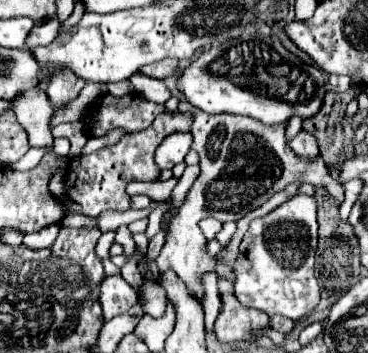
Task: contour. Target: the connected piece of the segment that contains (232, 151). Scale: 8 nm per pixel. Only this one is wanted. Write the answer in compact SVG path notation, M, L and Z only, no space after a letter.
M179 102L179 112L193 112L193 150L199 154L199 166L201 174L193 182L193 186L187 192L185 202L173 216L169 224L167 242L157 258L159 270L177 270L185 282L189 282L189 290L197 294L197 298L203 300L203 274L217 268L215 256L205 254L205 236L199 230L199 220L213 216L213 212L221 212L219 208L225 208L225 212L239 210L239 216L243 218L253 208L261 206L277 192L283 190L287 184L301 180L311 182L315 186L323 186L323 190L335 198L337 208L345 200L343 186L327 172L325 160L321 154L315 158L301 158L297 156L285 136L287 124L263 124L251 116L239 116L239 114L205 114L189 102Z

